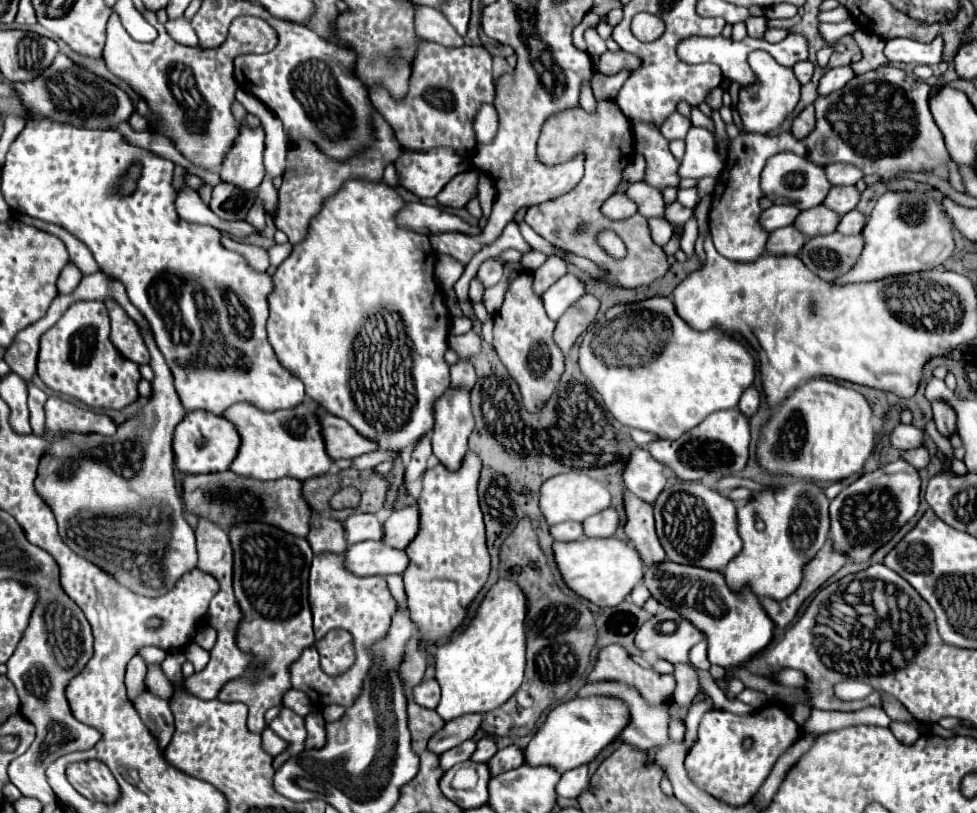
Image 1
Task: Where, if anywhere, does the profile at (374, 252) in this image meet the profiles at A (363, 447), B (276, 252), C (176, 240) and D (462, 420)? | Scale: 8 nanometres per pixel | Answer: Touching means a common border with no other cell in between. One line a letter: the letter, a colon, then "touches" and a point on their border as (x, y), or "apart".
A: touches (353, 427)
B: touches (287, 257)
C: touches (273, 347)
D: touches (433, 408)

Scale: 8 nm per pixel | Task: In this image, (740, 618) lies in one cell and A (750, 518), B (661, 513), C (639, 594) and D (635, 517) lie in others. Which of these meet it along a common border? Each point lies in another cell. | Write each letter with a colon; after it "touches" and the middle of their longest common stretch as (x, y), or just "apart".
A: touches (740, 590)
B: touches (694, 566)
C: touches (647, 588)
D: touches (655, 565)

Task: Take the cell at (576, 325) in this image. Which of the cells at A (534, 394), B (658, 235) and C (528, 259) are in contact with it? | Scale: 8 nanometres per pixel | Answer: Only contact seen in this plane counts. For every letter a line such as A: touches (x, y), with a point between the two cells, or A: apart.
A: touches (556, 342)
B: apart
C: apart

